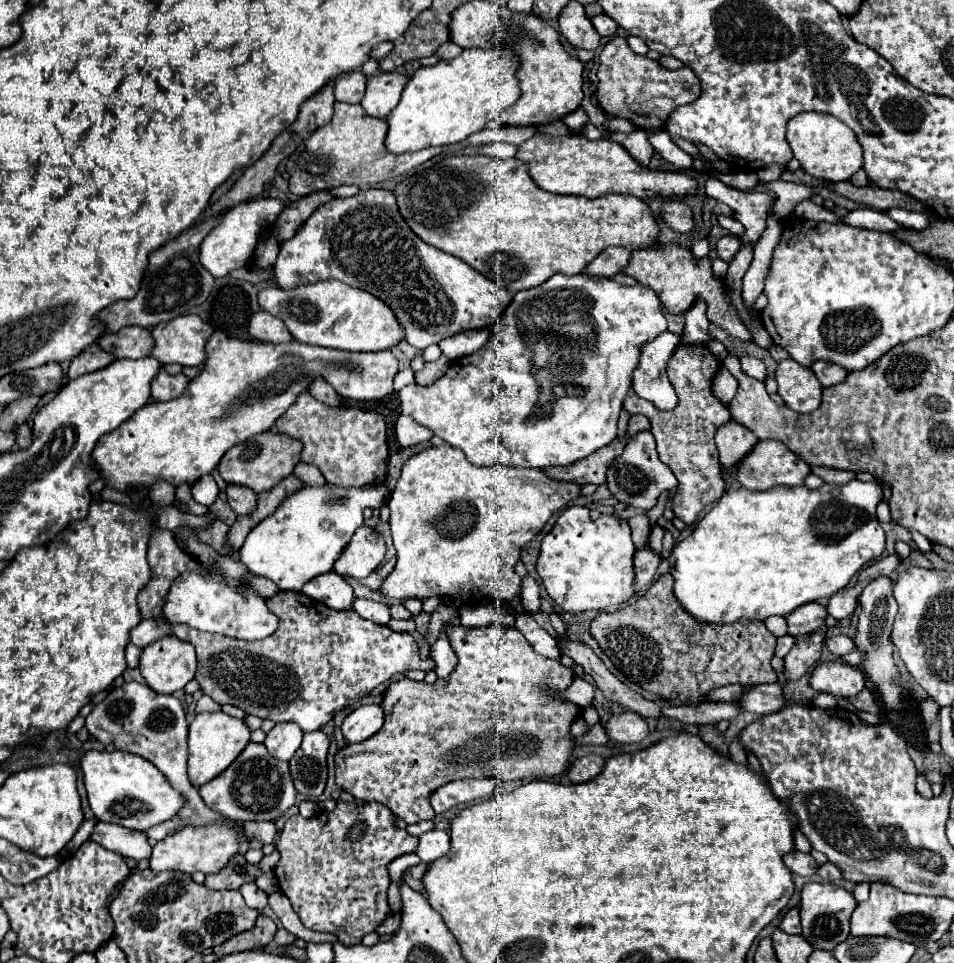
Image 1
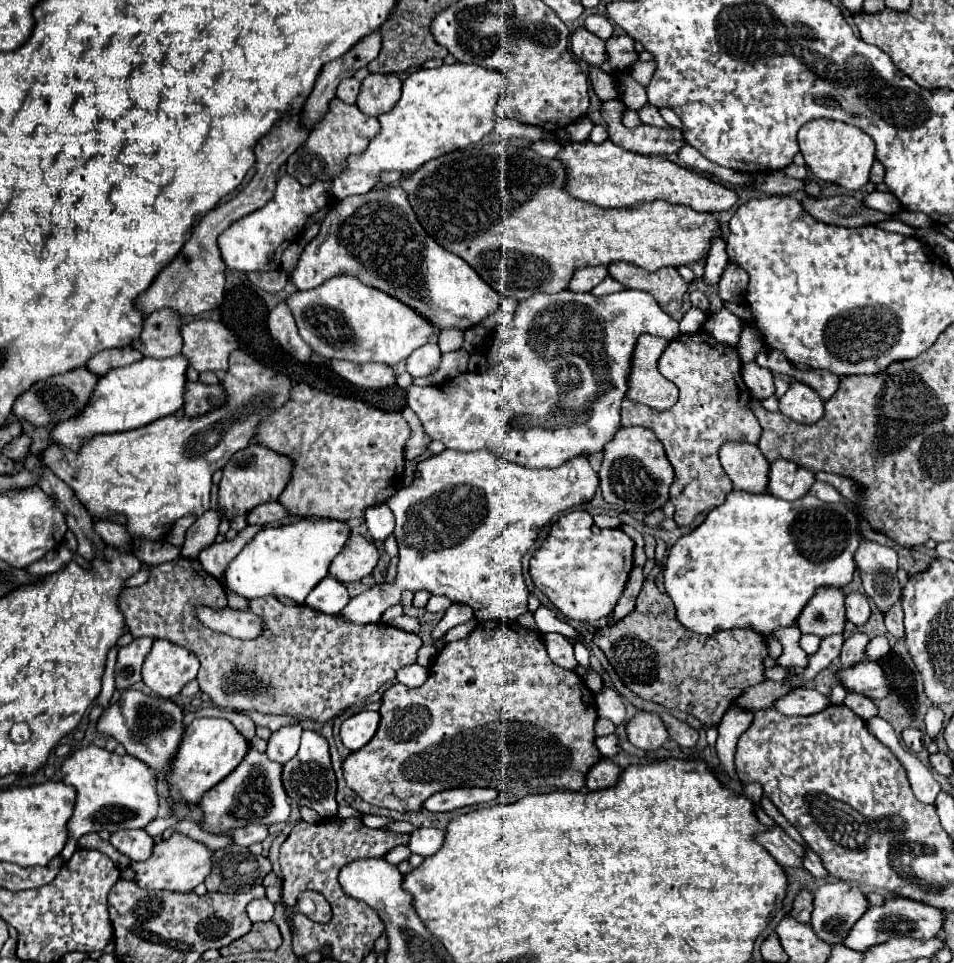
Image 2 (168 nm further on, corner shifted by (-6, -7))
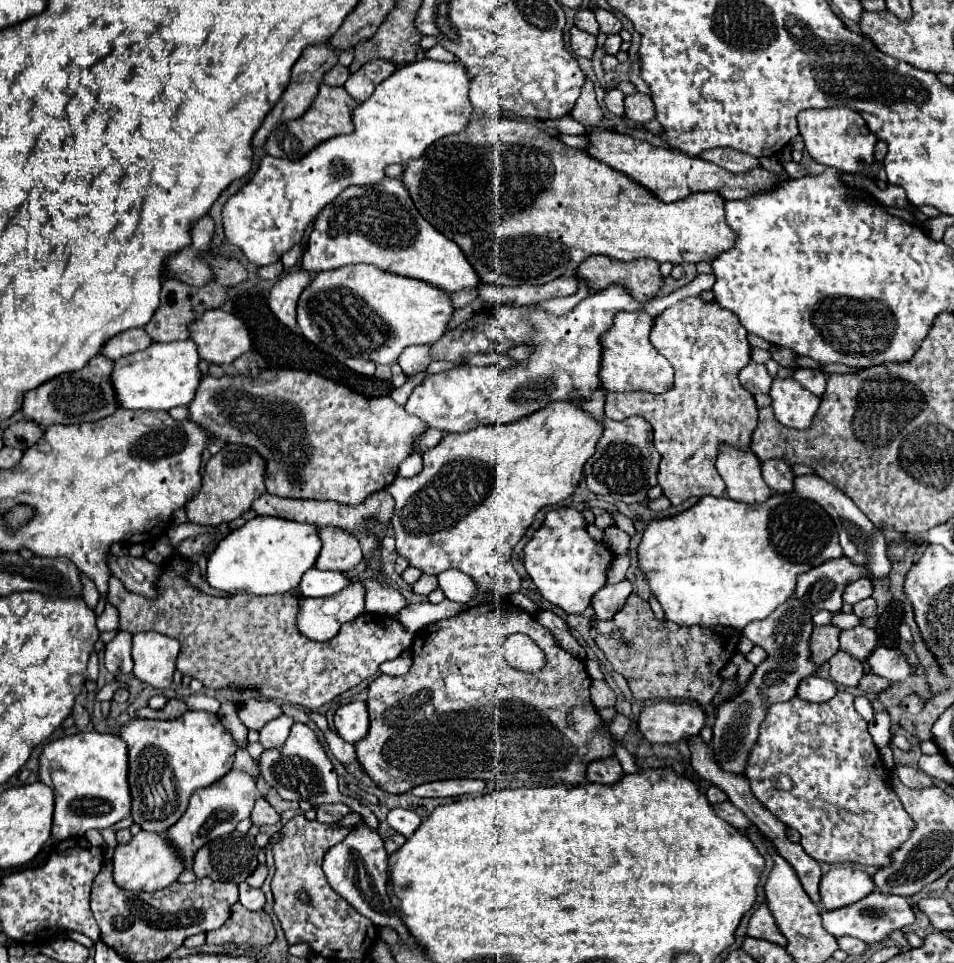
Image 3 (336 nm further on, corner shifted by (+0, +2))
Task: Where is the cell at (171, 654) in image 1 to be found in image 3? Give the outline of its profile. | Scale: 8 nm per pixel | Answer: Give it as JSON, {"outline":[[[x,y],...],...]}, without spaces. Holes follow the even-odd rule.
{"outline":[[[154,631],[136,633],[132,639],[132,659],[134,675],[152,687],[170,687],[172,675],[176,671],[176,657],[180,653],[180,643],[168,635]]]}

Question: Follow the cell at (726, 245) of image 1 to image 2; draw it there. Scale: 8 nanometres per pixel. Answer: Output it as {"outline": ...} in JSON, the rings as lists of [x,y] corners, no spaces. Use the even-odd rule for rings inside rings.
{"outline":[[[728,262],[722,278],[720,278],[720,298],[724,302],[744,302],[748,286],[748,276],[740,264]]]}

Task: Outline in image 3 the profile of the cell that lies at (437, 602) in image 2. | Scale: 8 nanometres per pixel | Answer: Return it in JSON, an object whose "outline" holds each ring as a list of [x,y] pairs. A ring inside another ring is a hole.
{"outline":[[[422,575],[422,577],[412,585],[412,589],[414,589],[416,593],[422,593],[422,595],[428,595],[428,593],[434,591],[436,587],[438,587],[438,579],[432,577],[432,575]]]}

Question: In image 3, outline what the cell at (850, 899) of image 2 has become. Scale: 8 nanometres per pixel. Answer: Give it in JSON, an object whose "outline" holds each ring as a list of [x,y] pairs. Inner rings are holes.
{"outline":[[[834,867],[830,869],[820,883],[822,909],[832,911],[844,905],[856,903],[862,897],[870,895],[876,889],[870,873],[858,867]]]}

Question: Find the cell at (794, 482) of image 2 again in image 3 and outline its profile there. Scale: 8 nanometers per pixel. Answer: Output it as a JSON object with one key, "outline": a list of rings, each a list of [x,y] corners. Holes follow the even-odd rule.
{"outline":[[[782,459],[762,463],[762,477],[774,493],[788,493],[794,489],[794,473]]]}

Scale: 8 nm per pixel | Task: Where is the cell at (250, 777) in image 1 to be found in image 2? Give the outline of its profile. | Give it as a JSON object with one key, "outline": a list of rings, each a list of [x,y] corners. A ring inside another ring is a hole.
{"outline":[[[250,748],[242,764],[230,776],[226,776],[226,780],[218,782],[210,792],[206,792],[206,796],[202,796],[200,808],[204,810],[202,828],[212,834],[224,834],[248,824],[272,826],[286,822],[290,816],[290,804],[282,784],[282,766],[274,764],[266,754]]]}

